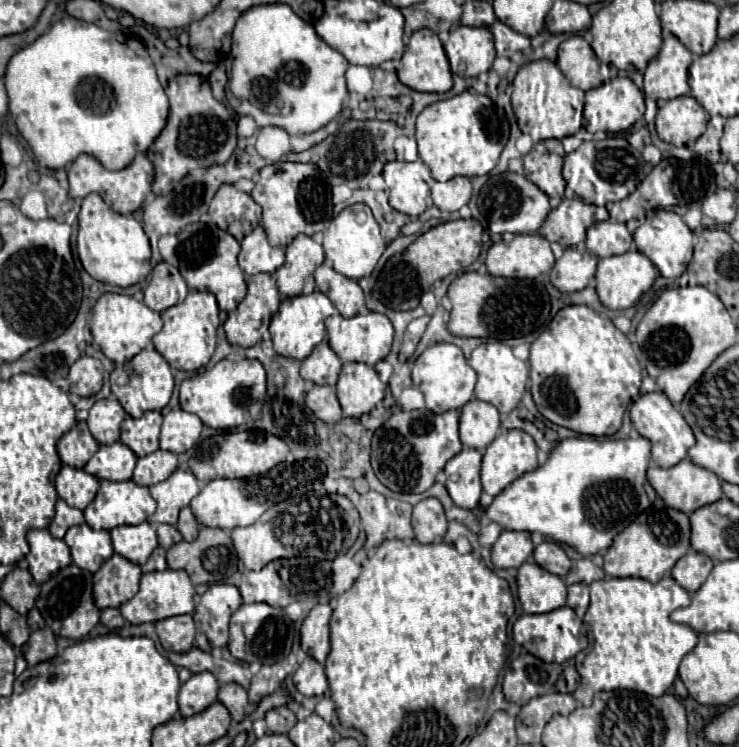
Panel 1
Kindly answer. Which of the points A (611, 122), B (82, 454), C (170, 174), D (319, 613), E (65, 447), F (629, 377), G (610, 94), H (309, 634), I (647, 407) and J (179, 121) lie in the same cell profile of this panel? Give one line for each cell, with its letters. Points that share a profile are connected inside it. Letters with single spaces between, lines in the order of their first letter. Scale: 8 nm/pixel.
A G
B E
C J
D H
F
I

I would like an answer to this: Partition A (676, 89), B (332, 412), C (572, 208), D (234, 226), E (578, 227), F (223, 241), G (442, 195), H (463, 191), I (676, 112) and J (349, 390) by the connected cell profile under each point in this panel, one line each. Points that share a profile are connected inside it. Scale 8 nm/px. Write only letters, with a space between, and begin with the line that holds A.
A
B
C E
D
F
G H
I
J

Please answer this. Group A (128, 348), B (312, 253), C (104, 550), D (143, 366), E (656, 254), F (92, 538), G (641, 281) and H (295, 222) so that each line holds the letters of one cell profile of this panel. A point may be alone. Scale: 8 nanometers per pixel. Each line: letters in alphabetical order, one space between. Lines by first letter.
A
B
C F
D
E
G
H

